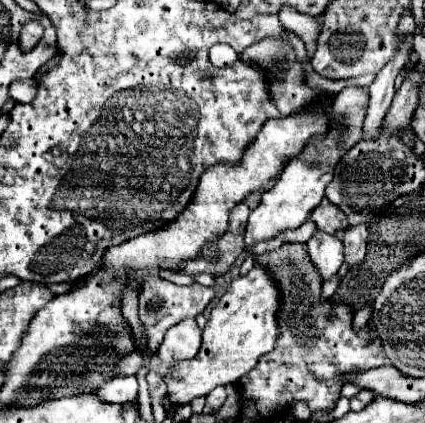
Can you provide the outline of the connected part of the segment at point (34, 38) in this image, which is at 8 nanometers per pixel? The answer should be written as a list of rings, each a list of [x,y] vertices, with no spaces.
[[[28,21],[20,31],[20,47],[24,51],[30,51],[38,45],[40,37],[42,37],[42,25],[38,21]]]

